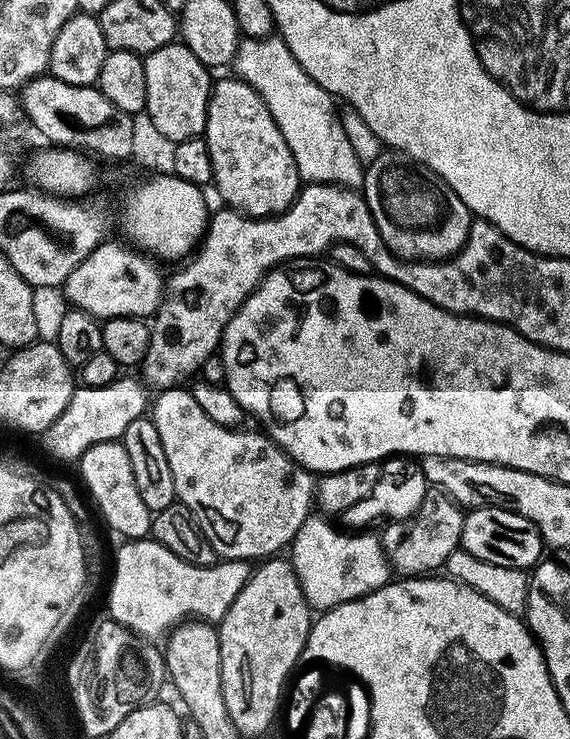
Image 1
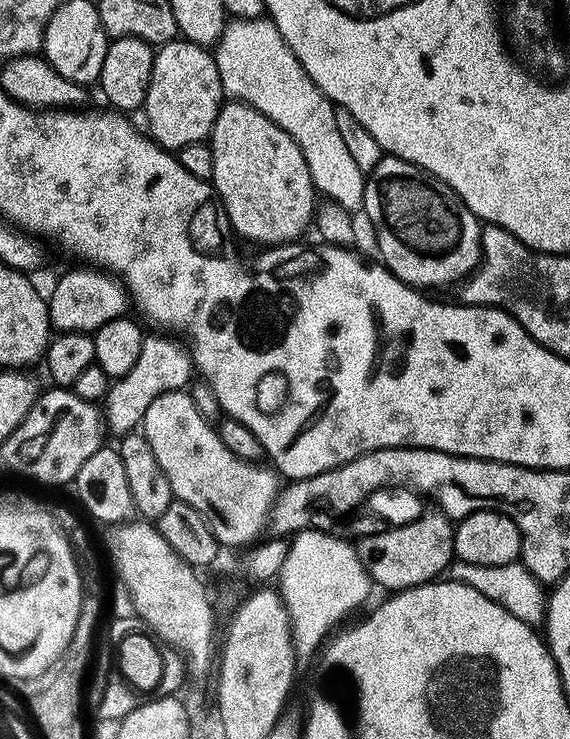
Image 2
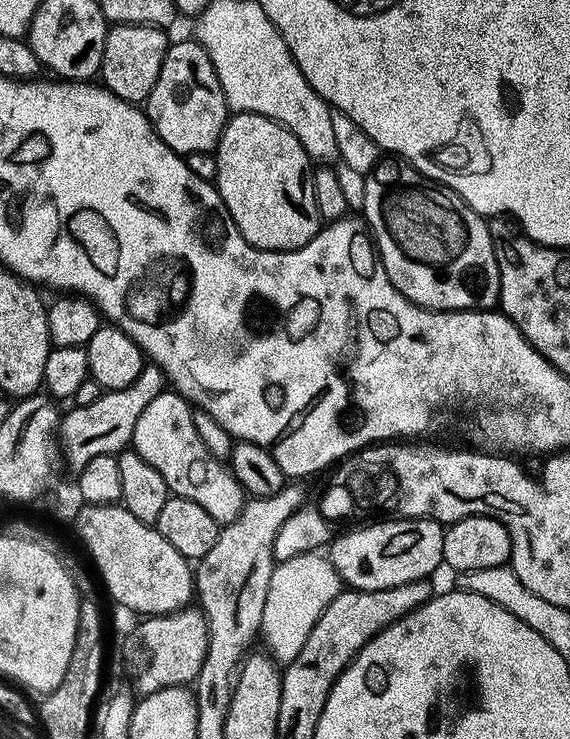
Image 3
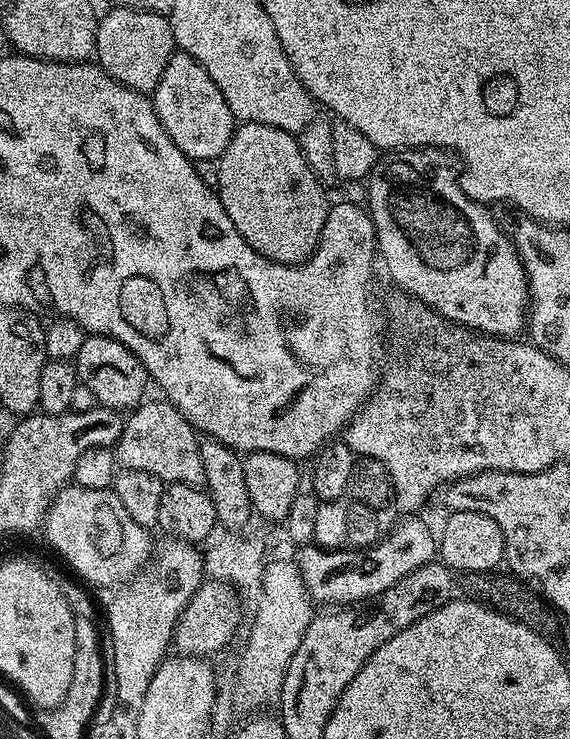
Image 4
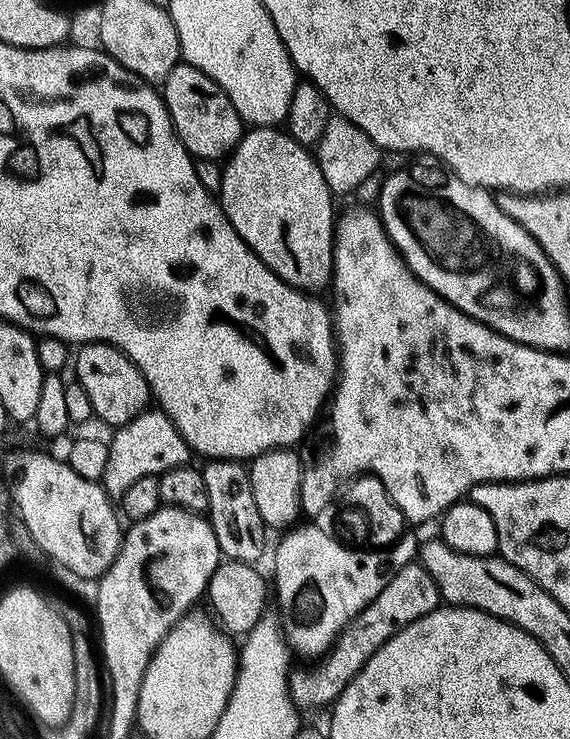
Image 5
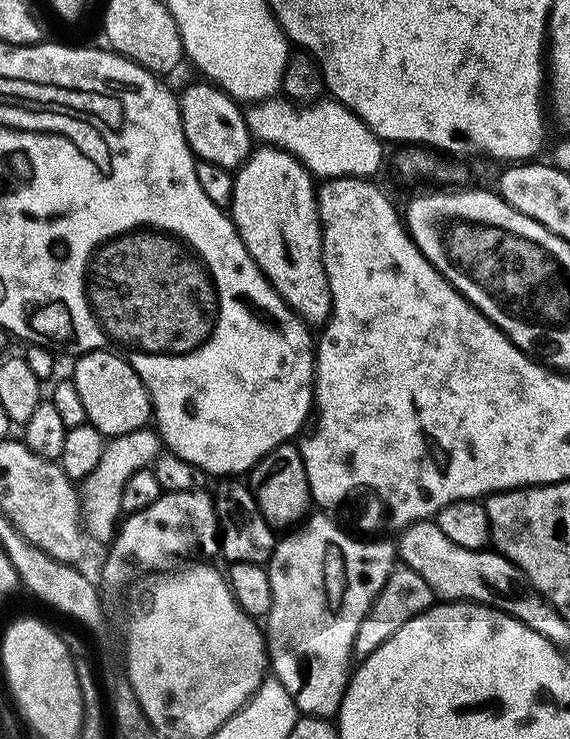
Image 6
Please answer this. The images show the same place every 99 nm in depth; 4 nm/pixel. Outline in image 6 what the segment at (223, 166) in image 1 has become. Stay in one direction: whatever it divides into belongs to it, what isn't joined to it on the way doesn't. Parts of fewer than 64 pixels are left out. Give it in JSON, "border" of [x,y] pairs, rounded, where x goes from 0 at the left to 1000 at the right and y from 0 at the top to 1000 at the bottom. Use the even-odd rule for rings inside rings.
{"border":[[[456,198],[412,229],[404,291],[432,338],[460,371],[542,441],[567,440],[582,426],[582,399],[565,355],[565,306],[554,276],[556,250],[521,211]]]}

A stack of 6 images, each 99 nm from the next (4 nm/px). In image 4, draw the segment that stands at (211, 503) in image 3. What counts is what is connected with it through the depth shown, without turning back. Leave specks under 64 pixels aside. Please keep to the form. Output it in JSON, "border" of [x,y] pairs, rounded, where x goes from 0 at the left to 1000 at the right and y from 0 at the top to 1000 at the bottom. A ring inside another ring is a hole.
{"border":[[[254,540],[230,553],[228,562],[219,567],[214,587],[200,604],[205,629],[228,636],[256,636],[256,641],[270,641],[270,647],[289,655],[356,656],[358,637],[344,581],[304,549],[300,541],[279,540]]]}

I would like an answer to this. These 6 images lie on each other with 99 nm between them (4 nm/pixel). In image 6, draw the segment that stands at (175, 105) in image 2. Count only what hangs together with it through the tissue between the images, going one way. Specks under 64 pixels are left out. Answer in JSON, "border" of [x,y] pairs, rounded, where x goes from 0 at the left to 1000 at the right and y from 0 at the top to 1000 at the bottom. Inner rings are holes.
{"border":[[[370,111],[337,114],[321,126],[314,126],[316,158],[326,192],[337,200],[339,211],[361,222],[381,222],[402,230],[412,230],[442,210],[446,191],[435,180],[423,142],[381,119]]]}

